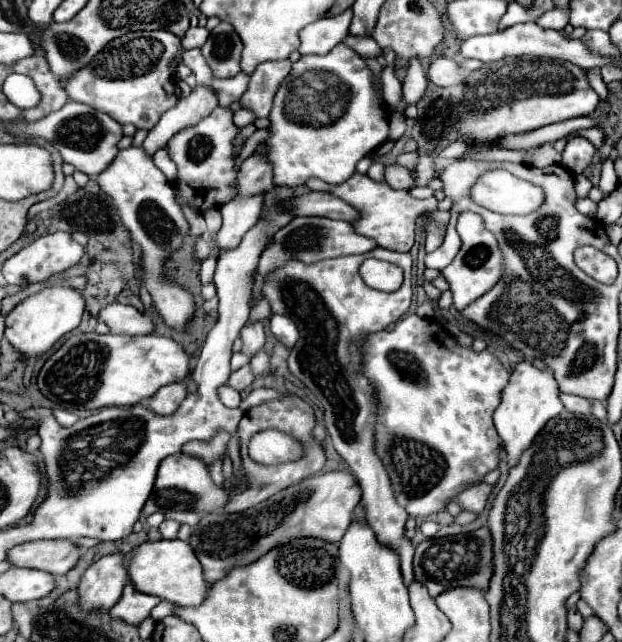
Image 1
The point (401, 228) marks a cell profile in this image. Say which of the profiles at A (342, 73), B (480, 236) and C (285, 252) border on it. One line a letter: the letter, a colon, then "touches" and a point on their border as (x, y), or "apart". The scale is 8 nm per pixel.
A: touches (329, 182)
B: apart
C: touches (363, 235)

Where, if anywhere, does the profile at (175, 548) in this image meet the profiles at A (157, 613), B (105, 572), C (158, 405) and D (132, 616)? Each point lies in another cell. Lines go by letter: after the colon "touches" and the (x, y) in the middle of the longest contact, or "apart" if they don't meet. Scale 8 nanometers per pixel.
A: touches (169, 601)
B: touches (127, 570)
C: apart
D: touches (143, 591)

